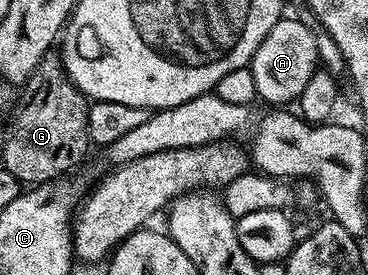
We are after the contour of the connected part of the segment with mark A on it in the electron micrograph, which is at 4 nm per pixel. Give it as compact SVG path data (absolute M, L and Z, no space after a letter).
M282 18L277 25L263 38L261 45L255 50L251 61L255 90L258 97L266 100L269 106L289 106L303 94L307 82L312 80L314 72L319 68L319 51L313 32L301 20Z

